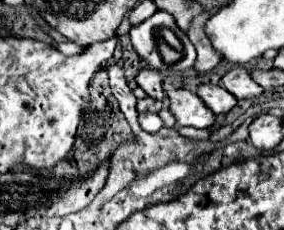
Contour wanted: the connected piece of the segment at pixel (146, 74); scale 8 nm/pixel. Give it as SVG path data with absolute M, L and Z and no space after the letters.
M141 69L139 75L137 75L137 85L153 99L163 99L165 97L165 91L161 87L161 73L153 71L153 69Z

